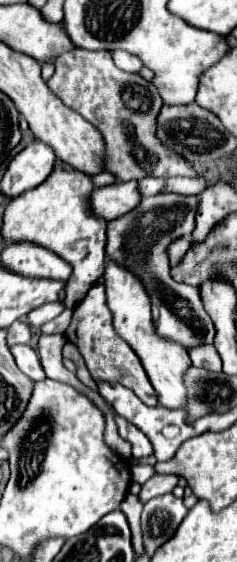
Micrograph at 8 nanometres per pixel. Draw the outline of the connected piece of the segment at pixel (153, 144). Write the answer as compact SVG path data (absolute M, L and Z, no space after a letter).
M76 47L62 53L54 65L56 71L50 77L50 91L102 133L106 145L104 169L112 173L116 181L122 183L130 179L138 181L142 177L164 177L164 173L194 177L190 161L164 143L158 143L156 119L162 109L162 99L150 81L118 69L108 51Z

